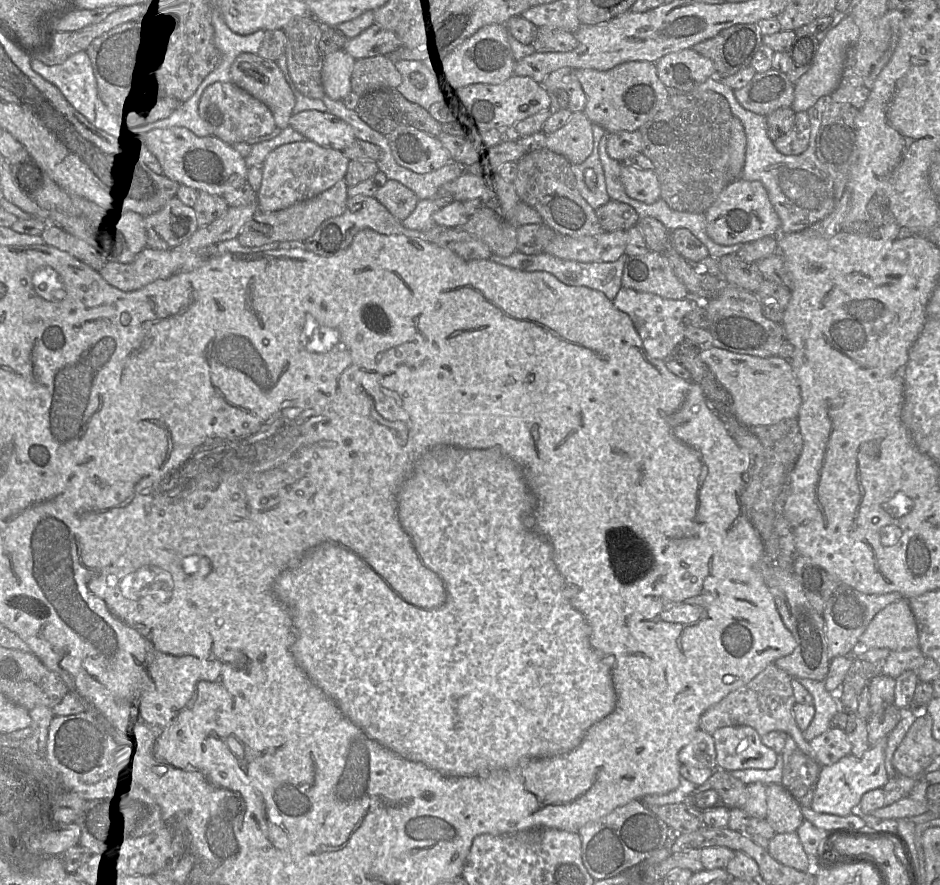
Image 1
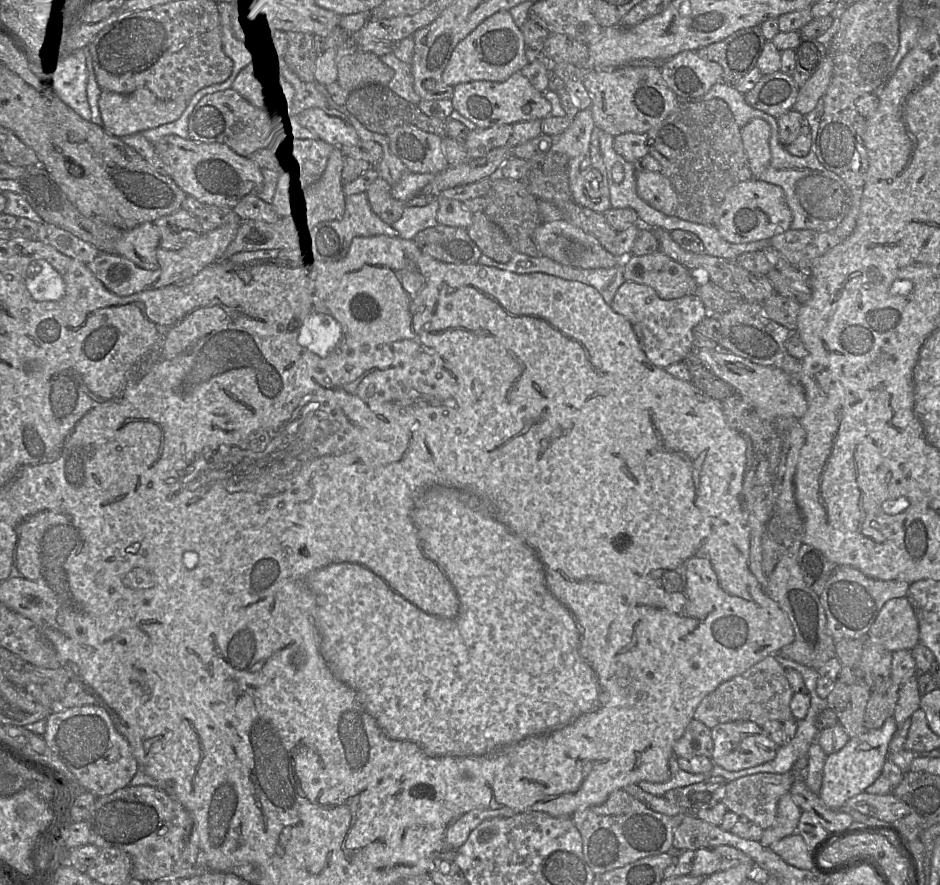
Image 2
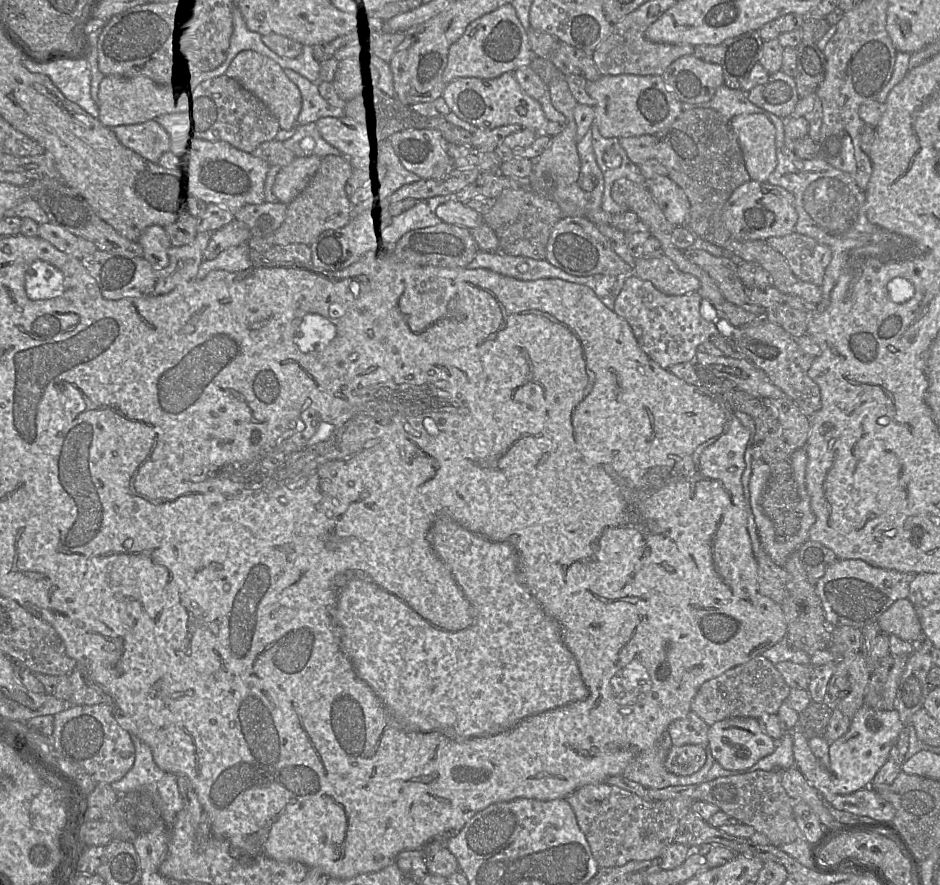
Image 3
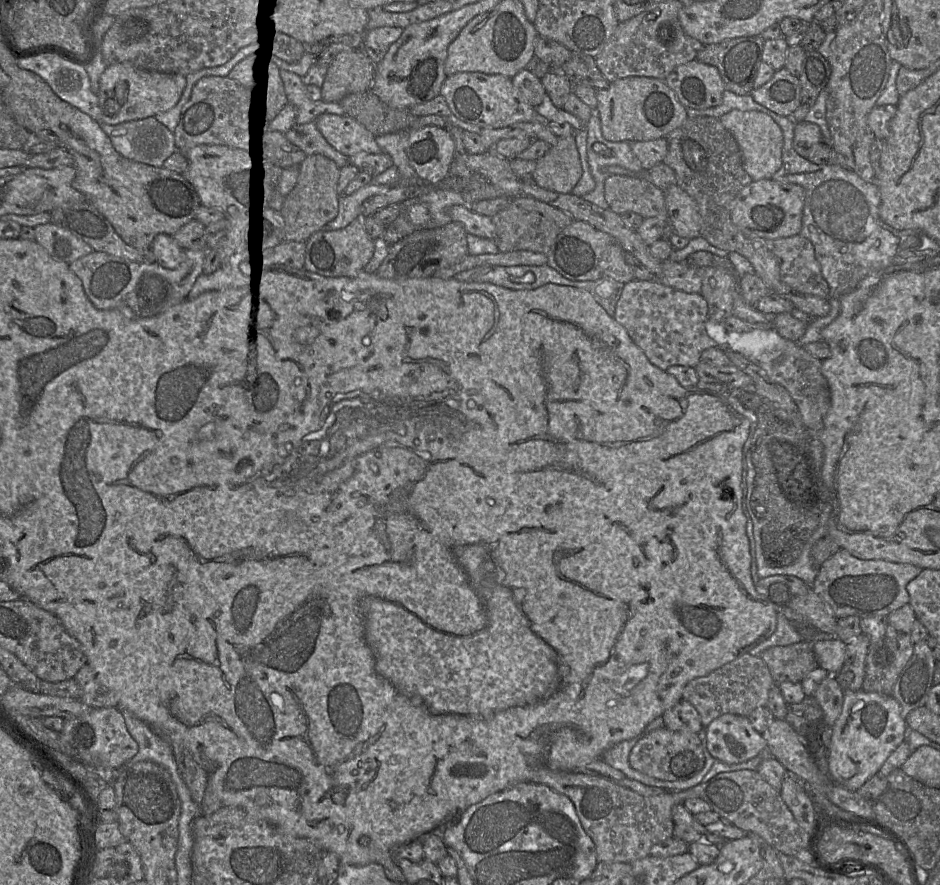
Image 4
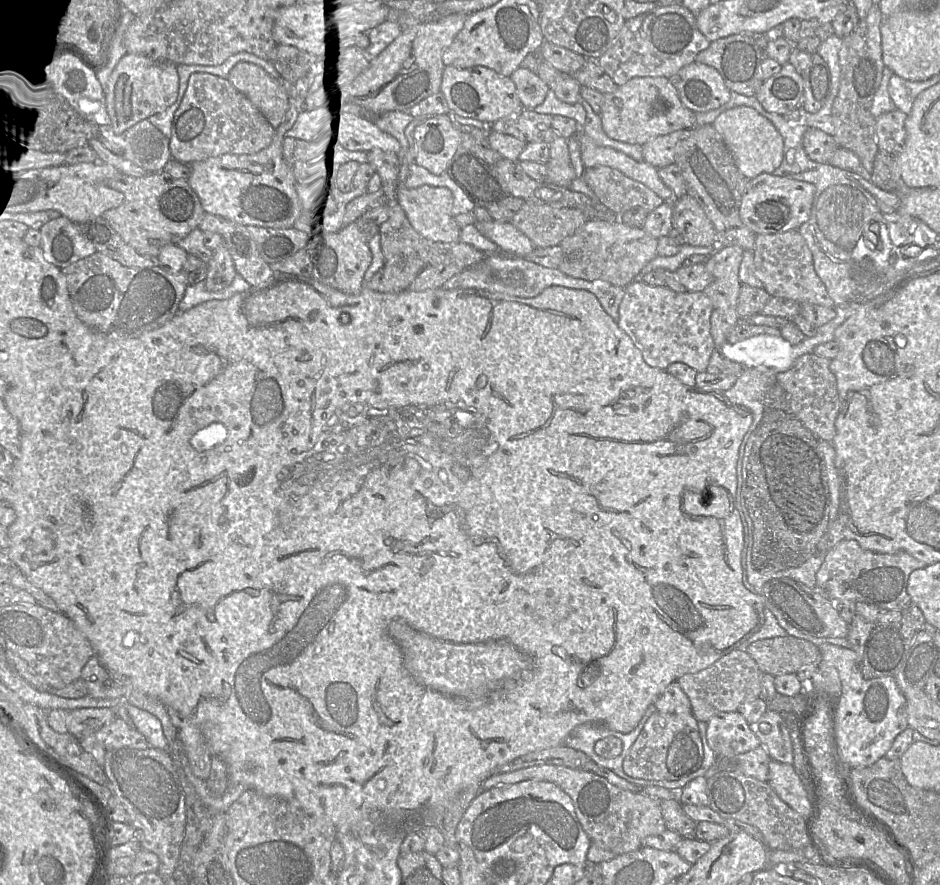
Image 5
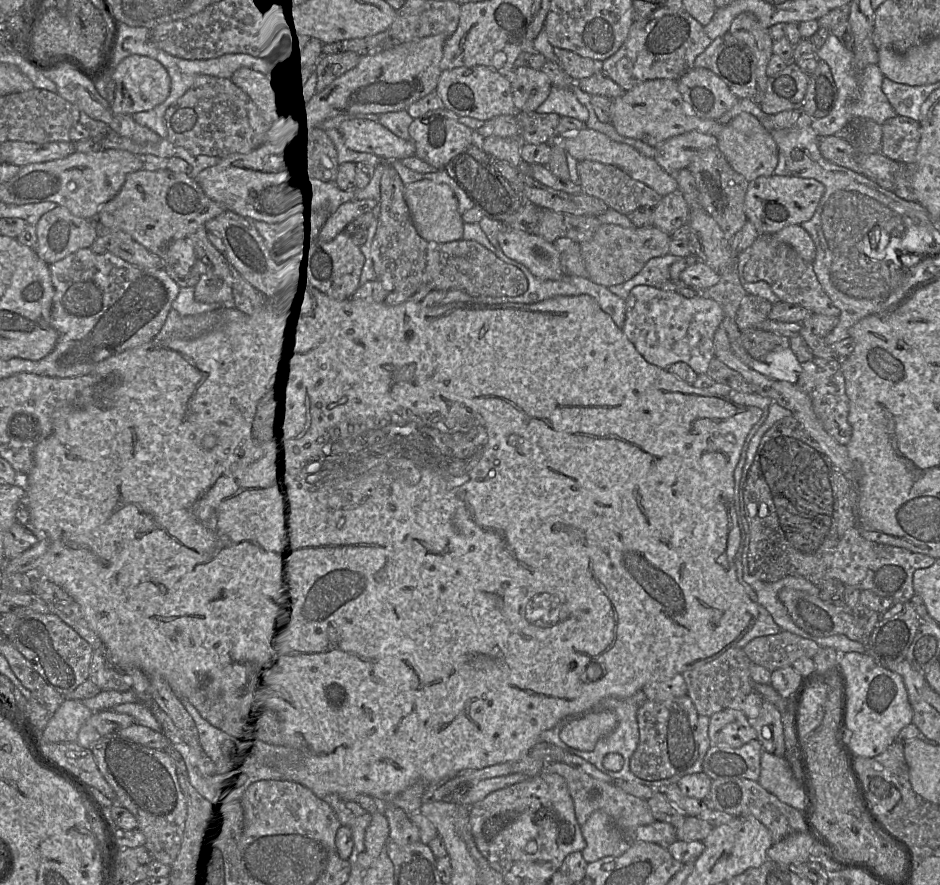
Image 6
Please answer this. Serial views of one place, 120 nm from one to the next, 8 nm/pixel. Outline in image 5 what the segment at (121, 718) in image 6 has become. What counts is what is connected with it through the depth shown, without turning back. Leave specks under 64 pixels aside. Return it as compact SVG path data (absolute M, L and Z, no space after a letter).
M80 708L66 711L68 732L76 737L81 747L103 766L106 749L96 739L96 732L116 718L110 708Z

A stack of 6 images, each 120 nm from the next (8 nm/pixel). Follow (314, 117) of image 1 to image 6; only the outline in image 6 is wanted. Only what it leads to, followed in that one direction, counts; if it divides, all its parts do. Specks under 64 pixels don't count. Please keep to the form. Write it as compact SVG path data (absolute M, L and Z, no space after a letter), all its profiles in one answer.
M352 118L341 123L339 132L349 149L374 154L385 162L408 158L415 153L411 139L396 136L376 121Z

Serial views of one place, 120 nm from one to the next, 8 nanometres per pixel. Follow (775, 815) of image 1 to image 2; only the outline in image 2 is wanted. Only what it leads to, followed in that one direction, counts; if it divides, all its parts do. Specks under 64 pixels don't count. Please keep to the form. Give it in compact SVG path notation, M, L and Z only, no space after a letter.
M790 792L781 796L777 805L776 821L773 826L763 831L760 843L769 847L782 838L797 831L802 810L793 801Z

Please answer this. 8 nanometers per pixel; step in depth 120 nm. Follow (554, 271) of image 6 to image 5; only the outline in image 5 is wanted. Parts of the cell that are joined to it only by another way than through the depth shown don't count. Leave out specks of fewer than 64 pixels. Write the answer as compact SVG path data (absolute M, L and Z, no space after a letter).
M490 220L476 222L477 229L506 255L525 258L535 246L532 241L510 222Z

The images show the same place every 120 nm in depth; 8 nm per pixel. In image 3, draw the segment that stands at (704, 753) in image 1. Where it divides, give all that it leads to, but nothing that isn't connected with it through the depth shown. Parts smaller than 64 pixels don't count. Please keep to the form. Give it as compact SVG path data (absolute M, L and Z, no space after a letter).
M693 711L683 718L672 722L668 727L673 746L700 745L708 746L709 726Z

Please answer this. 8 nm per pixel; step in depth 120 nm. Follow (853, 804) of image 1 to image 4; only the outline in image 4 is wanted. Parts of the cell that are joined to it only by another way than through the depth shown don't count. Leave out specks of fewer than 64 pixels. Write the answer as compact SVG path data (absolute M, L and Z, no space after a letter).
M847 688L843 696L841 714L826 738L827 774L835 783L856 792L878 773L891 752L904 741L908 726L892 695Z

